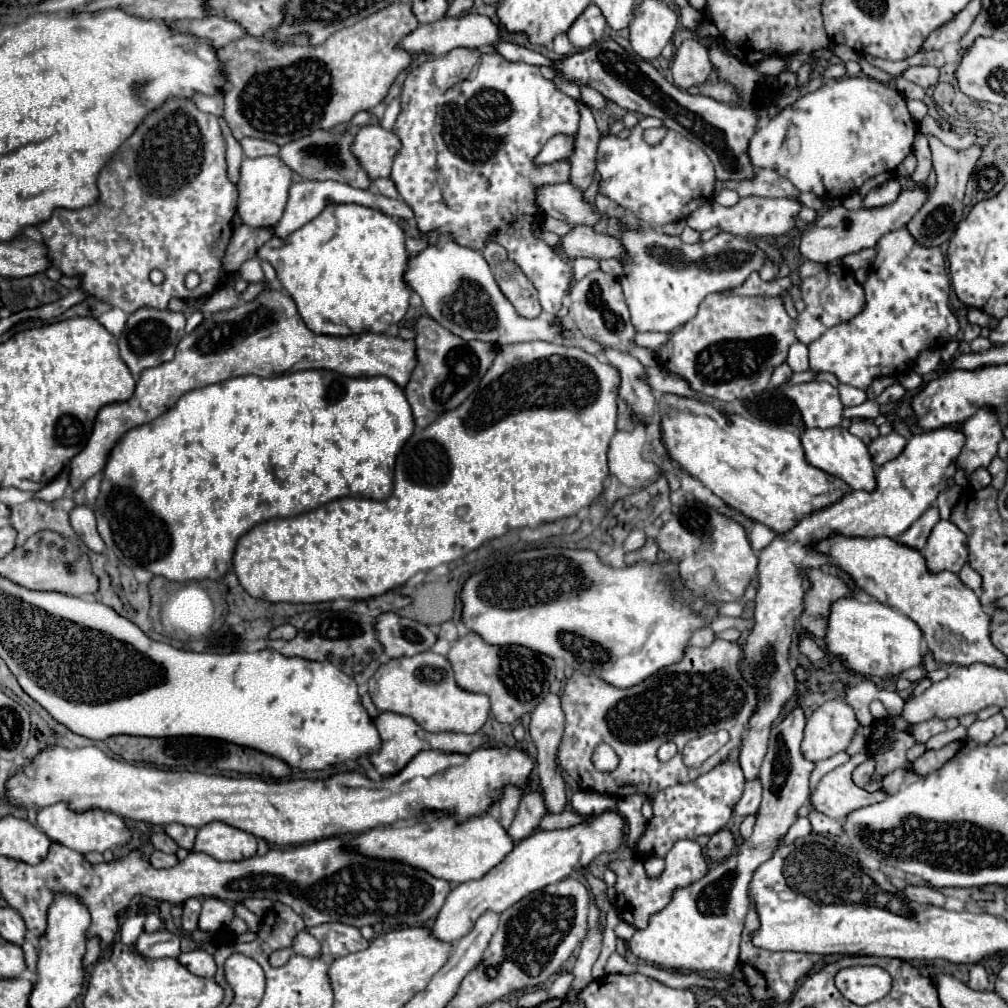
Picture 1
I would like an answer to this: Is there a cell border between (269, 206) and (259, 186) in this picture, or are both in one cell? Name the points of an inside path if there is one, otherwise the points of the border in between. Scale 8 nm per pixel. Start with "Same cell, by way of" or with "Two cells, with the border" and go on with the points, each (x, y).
Same cell, by way of (266, 206)

